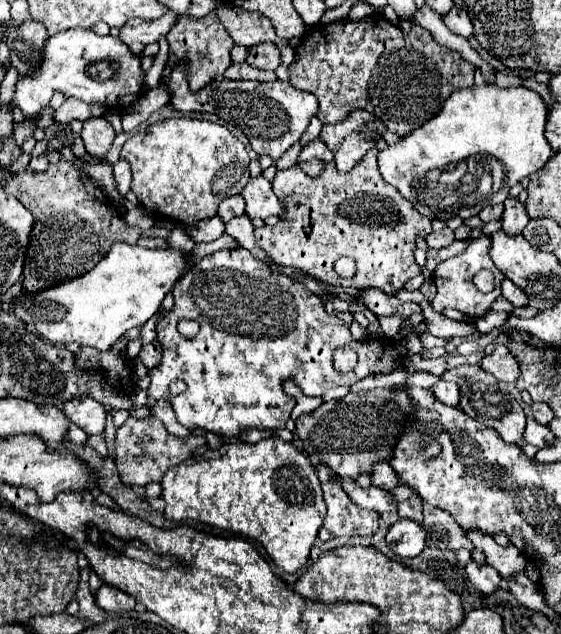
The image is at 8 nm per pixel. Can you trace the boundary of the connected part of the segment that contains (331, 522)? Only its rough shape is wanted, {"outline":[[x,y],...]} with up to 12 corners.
{"outline":[[322,482],[332,536],[372,536],[378,512],[338,482]]}

